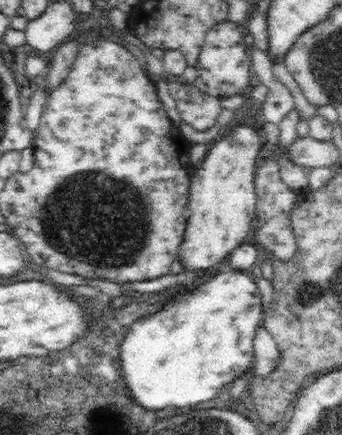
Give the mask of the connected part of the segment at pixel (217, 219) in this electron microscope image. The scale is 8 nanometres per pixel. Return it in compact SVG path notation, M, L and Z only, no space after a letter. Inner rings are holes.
M246 126L233 128L206 154L204 160L199 163L199 171L196 171L191 185L189 195L188 216L186 228L184 229L181 241L176 249L175 259L184 271L189 272L190 276L201 274L209 267L218 269L219 263L227 257L243 239L253 231L252 221L256 217L256 192L254 175L258 166L257 153L262 141L261 132Z

